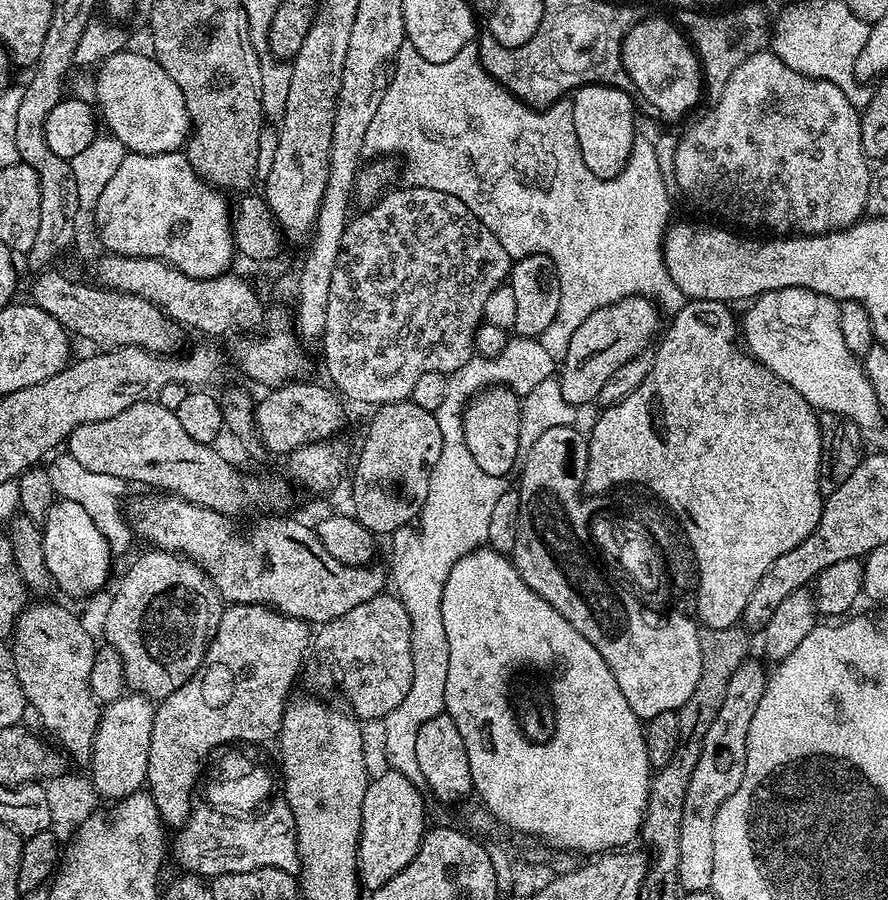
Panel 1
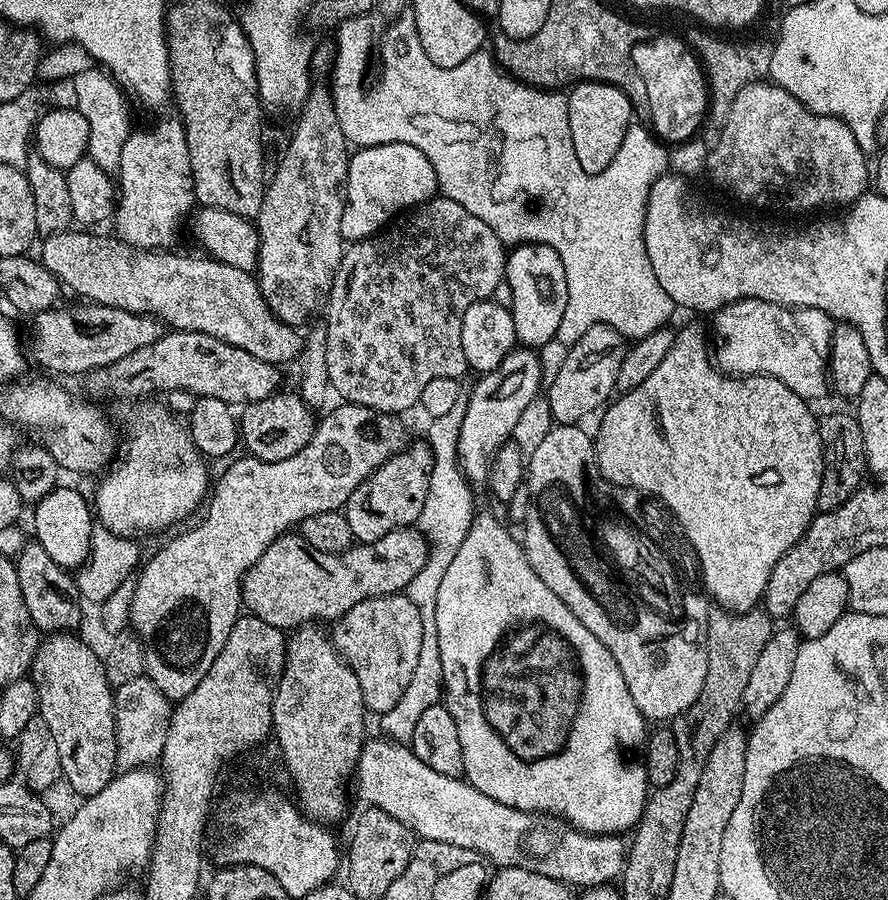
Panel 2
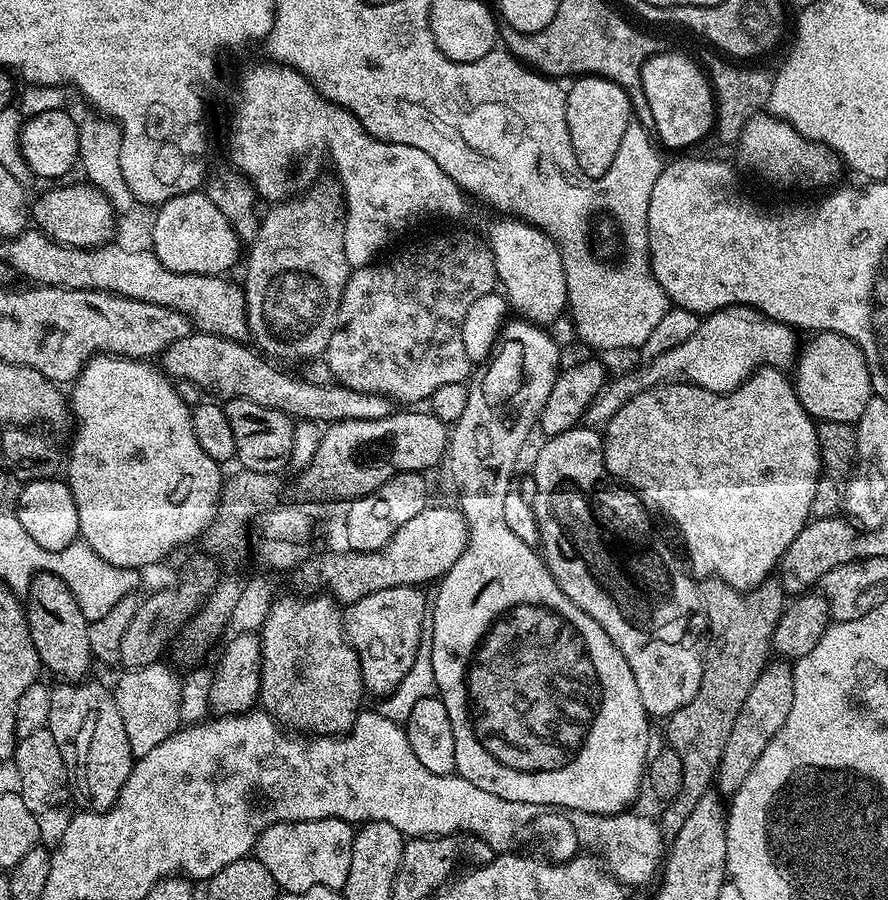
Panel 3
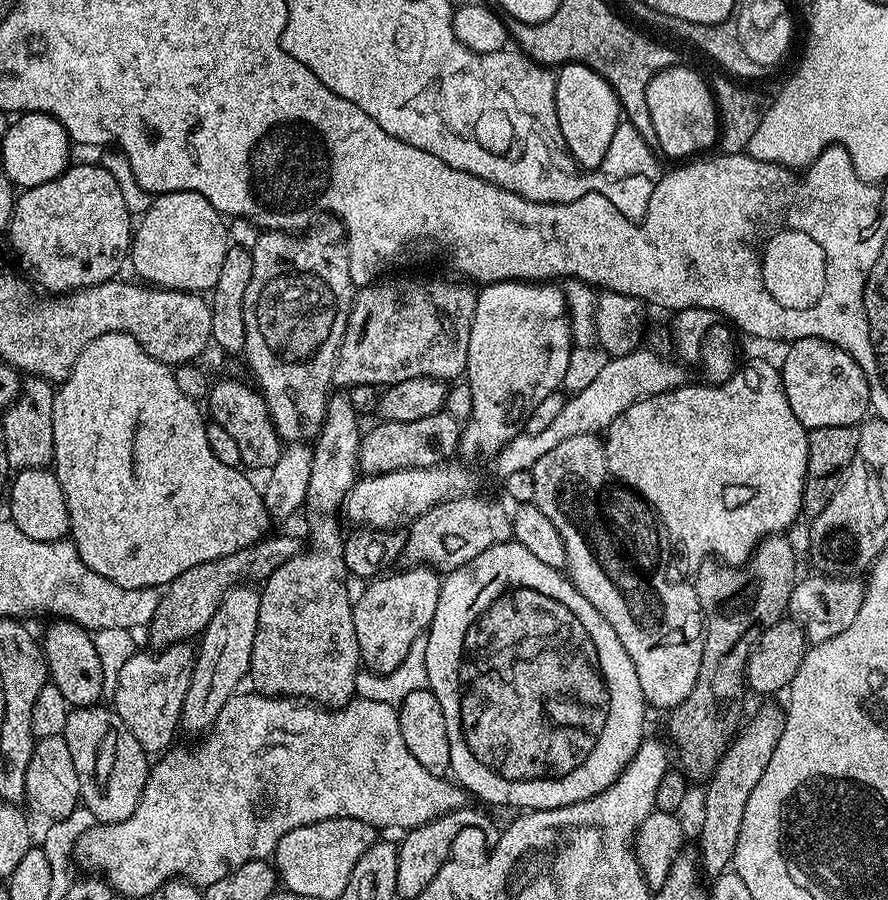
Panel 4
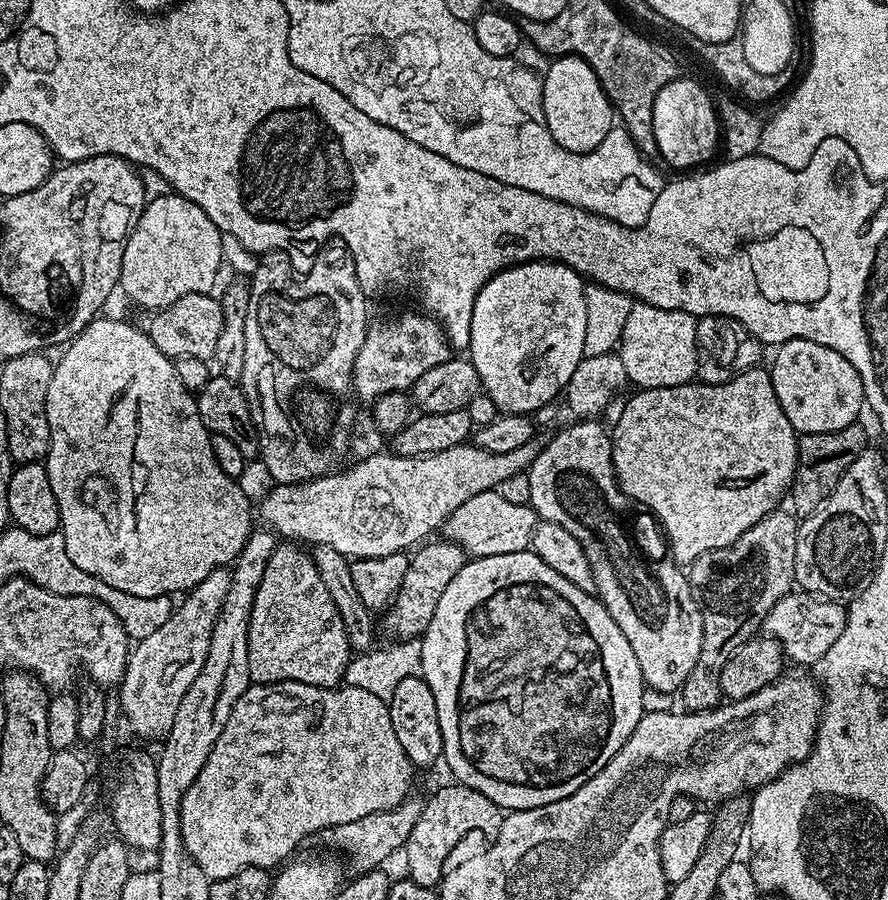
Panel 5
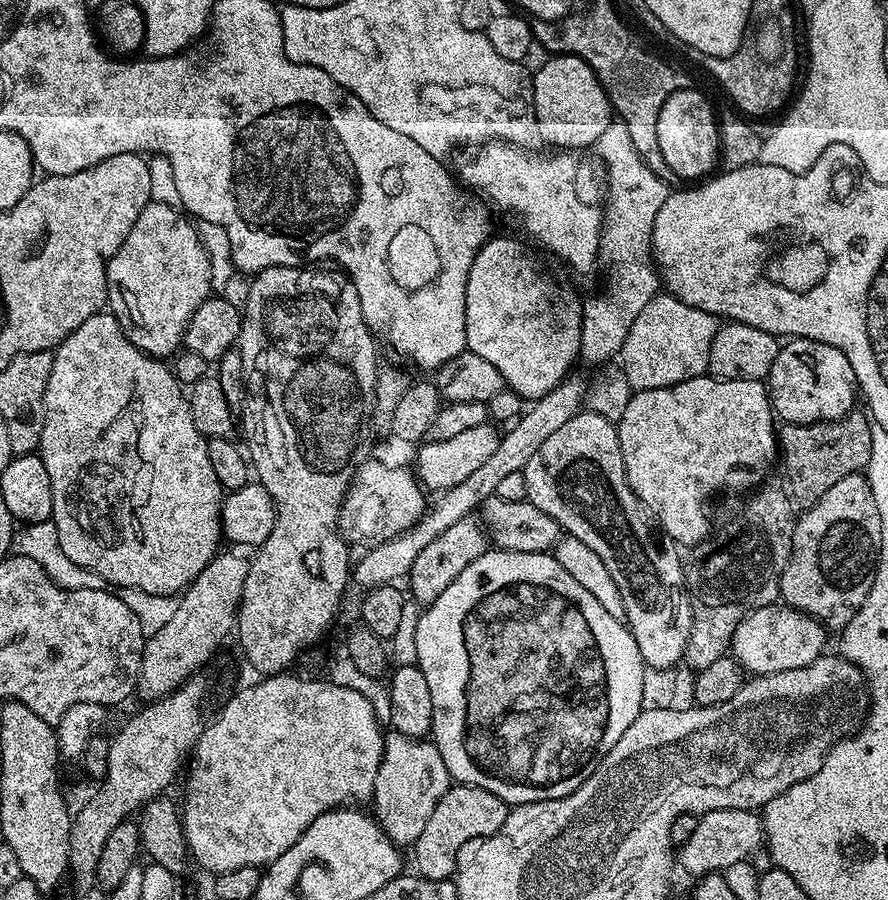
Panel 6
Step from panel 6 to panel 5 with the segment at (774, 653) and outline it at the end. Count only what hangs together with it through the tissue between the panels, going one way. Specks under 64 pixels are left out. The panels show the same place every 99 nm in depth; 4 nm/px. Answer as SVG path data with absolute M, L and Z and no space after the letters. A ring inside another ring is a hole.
M793 590L776 603L770 614L766 614L762 628L783 646L784 655L791 663L793 660L796 664L815 666L818 658L834 646L847 625L848 614L843 603L813 596L811 592Z

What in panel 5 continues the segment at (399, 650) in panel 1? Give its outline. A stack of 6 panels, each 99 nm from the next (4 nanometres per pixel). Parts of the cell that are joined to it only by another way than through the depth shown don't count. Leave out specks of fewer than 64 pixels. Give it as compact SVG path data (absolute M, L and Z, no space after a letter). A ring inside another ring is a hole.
M443 538L436 539L421 543L411 553L406 578L402 578L396 599L383 613L383 631L385 628L396 640L414 640L423 637L424 631L430 626L430 618L434 618L434 610L438 610L438 602L442 599L446 586L450 586L454 574L458 574L458 570L462 570L466 563L466 554L459 546Z

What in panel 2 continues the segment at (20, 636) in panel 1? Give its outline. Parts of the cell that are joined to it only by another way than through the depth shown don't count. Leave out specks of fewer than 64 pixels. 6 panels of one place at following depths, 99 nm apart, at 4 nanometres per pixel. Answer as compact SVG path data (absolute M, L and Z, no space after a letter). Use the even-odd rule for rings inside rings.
M48 634L40 641L40 649L32 663L30 678L38 690L40 715L46 718L51 736L58 746L61 770L69 786L80 798L98 794L117 775L116 766L116 723L114 722L114 702L116 701L112 683L106 678L104 661L90 650L86 642L76 634Z

